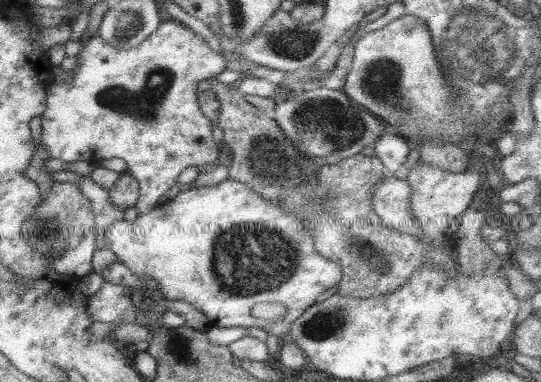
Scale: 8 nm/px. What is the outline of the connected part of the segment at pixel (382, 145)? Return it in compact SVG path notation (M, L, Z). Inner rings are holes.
M382 132L375 138L371 147L373 155L382 163L386 172L392 174L404 164L411 144L398 134Z

